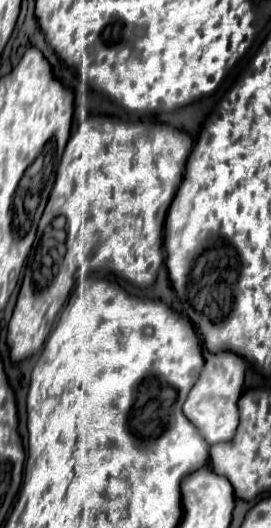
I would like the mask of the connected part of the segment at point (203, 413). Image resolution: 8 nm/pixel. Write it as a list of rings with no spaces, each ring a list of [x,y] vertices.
[[[205,353],[205,365],[201,369],[199,379],[191,387],[191,393],[187,395],[183,413],[199,429],[199,433],[209,445],[229,441],[235,435],[235,429],[239,425],[237,399],[243,391],[243,381],[245,381],[243,357],[235,357],[235,353]]]

